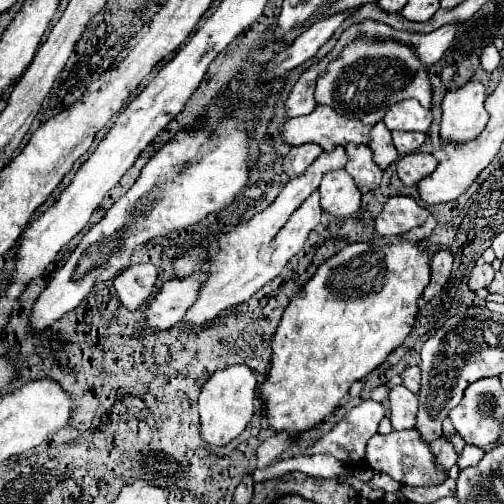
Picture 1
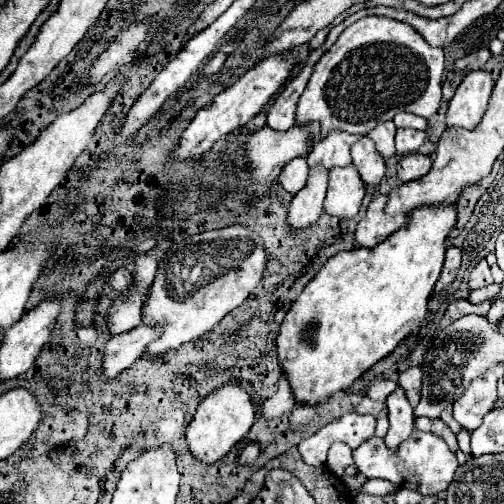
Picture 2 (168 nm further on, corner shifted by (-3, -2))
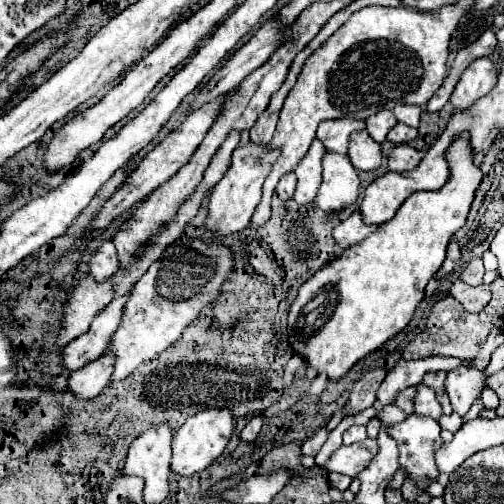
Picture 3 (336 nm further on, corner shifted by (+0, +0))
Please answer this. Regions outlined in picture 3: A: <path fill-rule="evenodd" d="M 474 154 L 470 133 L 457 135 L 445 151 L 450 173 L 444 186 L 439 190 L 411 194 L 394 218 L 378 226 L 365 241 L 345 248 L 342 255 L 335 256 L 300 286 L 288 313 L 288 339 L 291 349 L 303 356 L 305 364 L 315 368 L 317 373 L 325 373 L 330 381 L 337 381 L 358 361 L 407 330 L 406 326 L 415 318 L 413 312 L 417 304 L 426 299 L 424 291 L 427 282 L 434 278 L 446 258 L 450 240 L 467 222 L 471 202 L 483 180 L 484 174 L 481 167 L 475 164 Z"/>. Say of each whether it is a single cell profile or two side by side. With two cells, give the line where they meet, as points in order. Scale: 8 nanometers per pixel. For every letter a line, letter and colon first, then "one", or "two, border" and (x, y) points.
A: one

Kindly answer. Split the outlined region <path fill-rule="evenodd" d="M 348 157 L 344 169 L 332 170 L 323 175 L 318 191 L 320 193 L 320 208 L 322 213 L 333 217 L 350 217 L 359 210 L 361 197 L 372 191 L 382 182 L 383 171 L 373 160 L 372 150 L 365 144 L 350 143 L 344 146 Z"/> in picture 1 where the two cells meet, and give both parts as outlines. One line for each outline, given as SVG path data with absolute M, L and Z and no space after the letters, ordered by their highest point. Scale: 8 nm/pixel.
M350 143L344 146L348 157L344 170L353 178L361 195L372 193L382 182L383 171L373 160L372 150L365 144Z
M344 169L323 175L318 191L322 213L333 217L350 217L362 205L361 192Z

